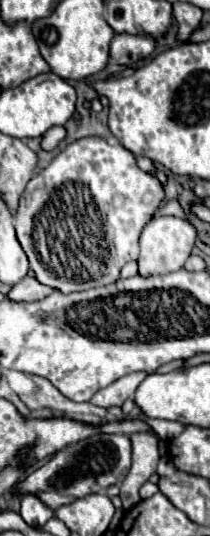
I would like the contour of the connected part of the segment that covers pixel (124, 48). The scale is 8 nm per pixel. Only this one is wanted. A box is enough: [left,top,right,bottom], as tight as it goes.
[110,35,154,65]

